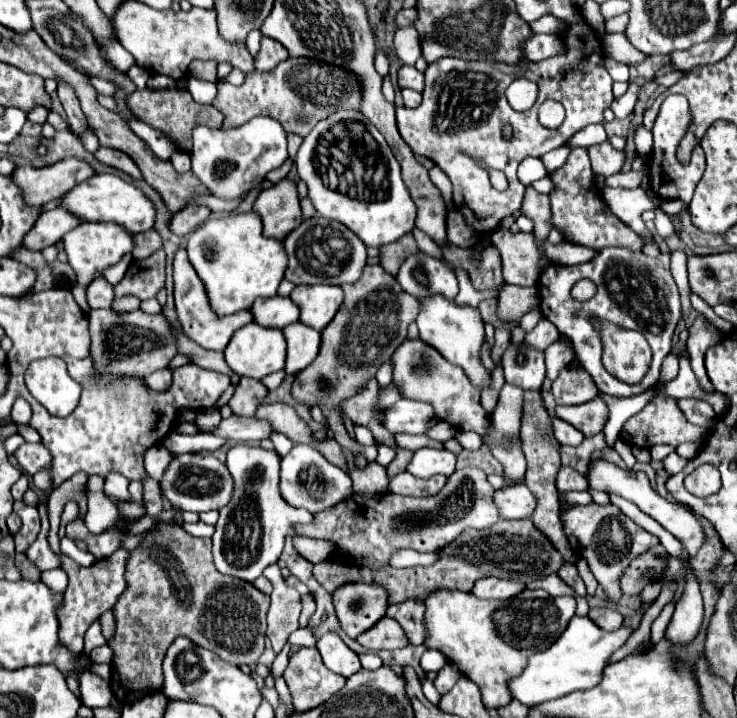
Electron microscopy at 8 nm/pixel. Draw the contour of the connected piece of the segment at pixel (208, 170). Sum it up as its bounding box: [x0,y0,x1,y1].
[193,117,287,199]

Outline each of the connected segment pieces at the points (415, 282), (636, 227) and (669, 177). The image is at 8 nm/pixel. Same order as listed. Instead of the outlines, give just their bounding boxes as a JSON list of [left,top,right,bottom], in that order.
[[397,253,457,301],[602,185,655,241],[649,95,705,203]]

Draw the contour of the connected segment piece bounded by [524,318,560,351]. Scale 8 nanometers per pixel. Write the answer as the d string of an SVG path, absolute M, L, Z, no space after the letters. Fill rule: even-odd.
M542 318L535 328L526 334L524 343L529 343L531 347L539 347L543 351L553 341L557 341L559 336L558 329L548 319Z

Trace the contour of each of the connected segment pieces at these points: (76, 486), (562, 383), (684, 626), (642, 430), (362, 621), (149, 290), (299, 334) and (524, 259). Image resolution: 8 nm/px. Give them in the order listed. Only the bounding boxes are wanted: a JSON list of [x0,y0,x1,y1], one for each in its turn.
[[48,473,88,553],[553,367,597,405],[665,577,703,643],[619,395,707,447],[333,583,389,637],[115,249,165,301],[283,321,321,375],[491,227,541,287]]

